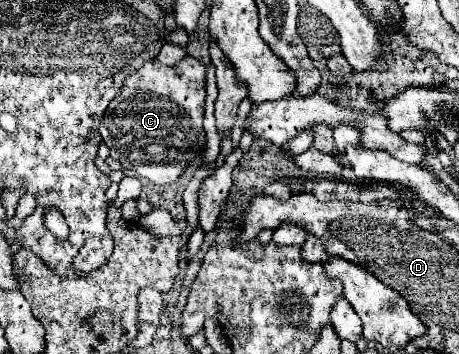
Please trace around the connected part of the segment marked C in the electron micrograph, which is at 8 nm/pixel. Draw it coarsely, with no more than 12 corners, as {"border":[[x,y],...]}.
{"border":[[151,60],[99,130],[125,176],[165,186],[205,156],[205,64]]}

